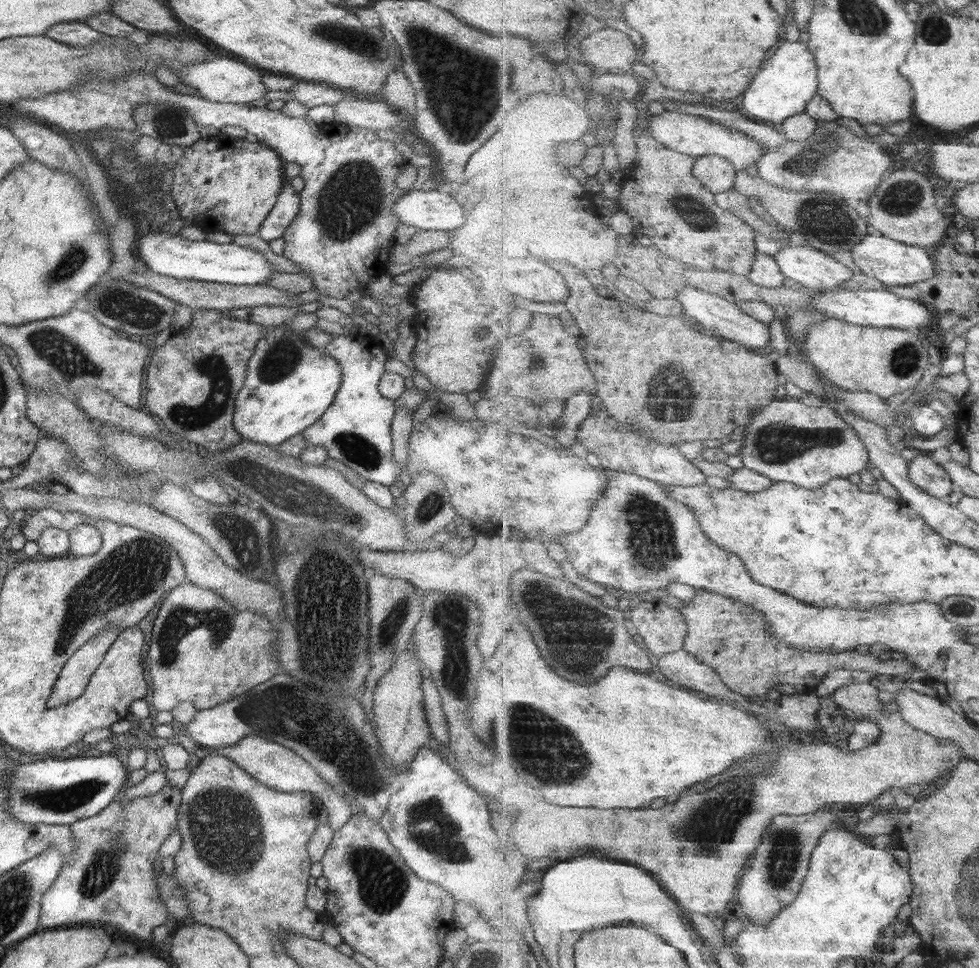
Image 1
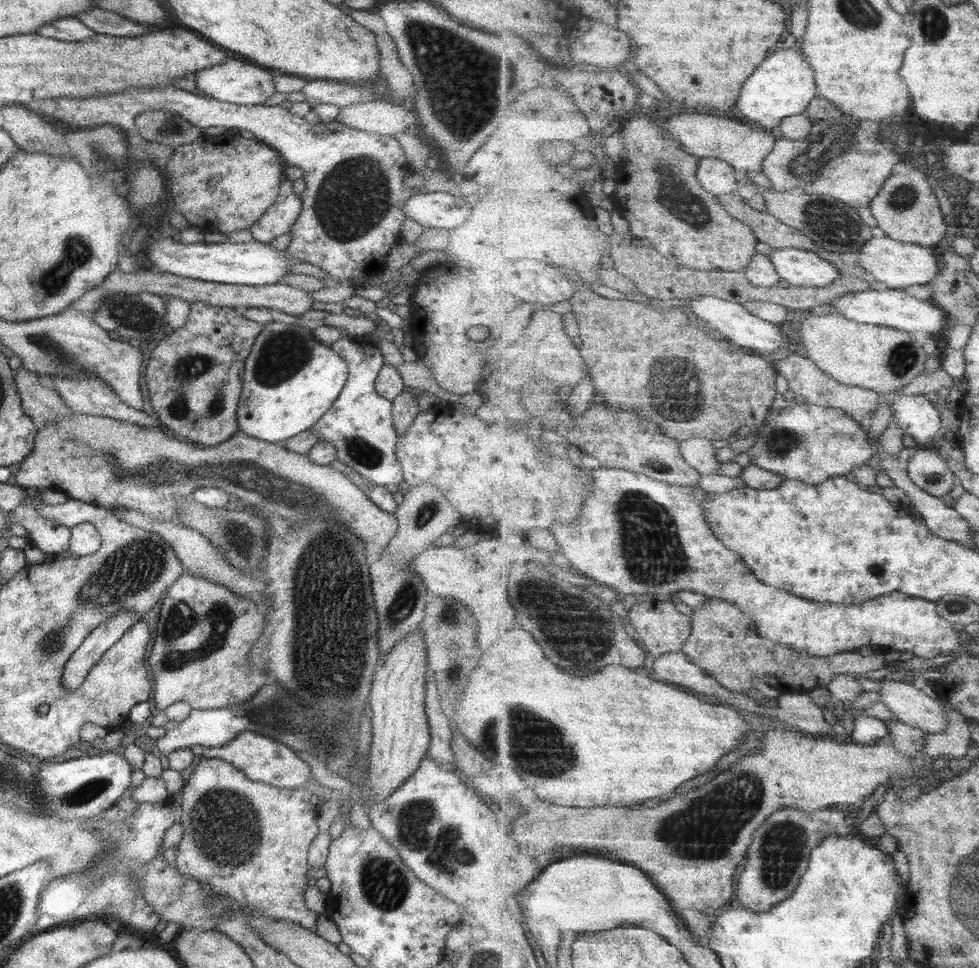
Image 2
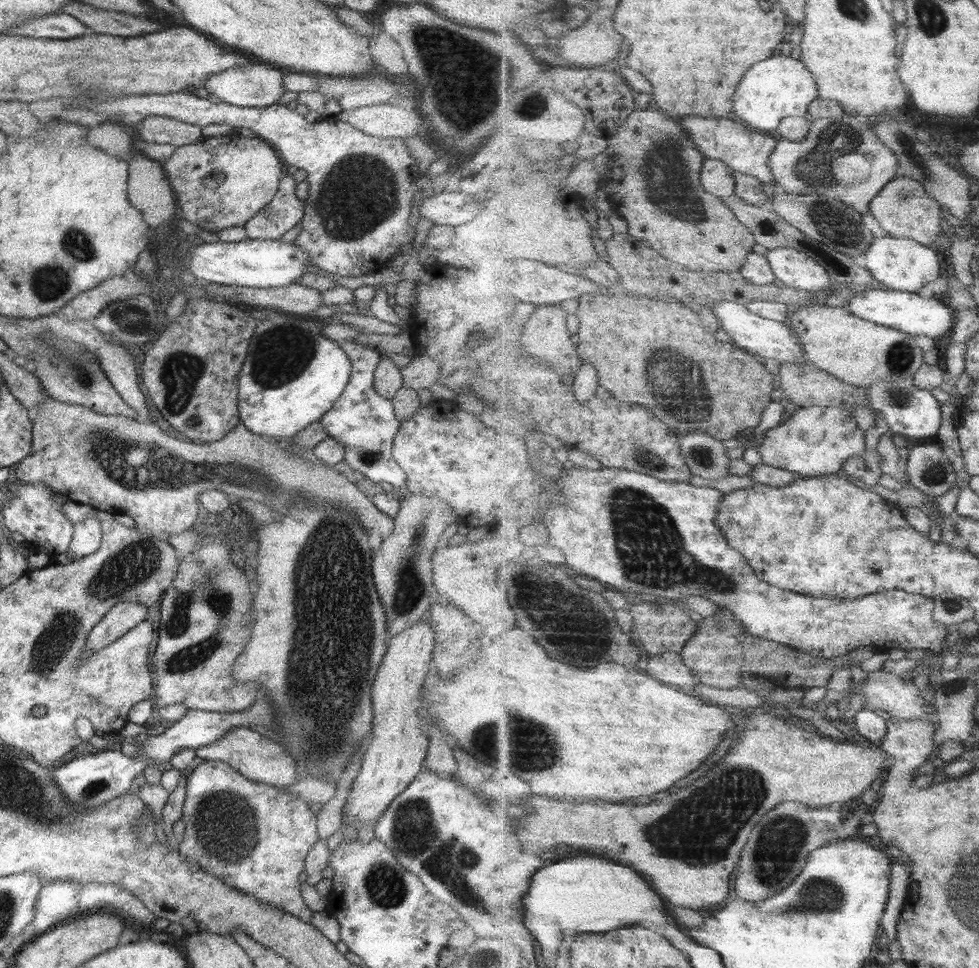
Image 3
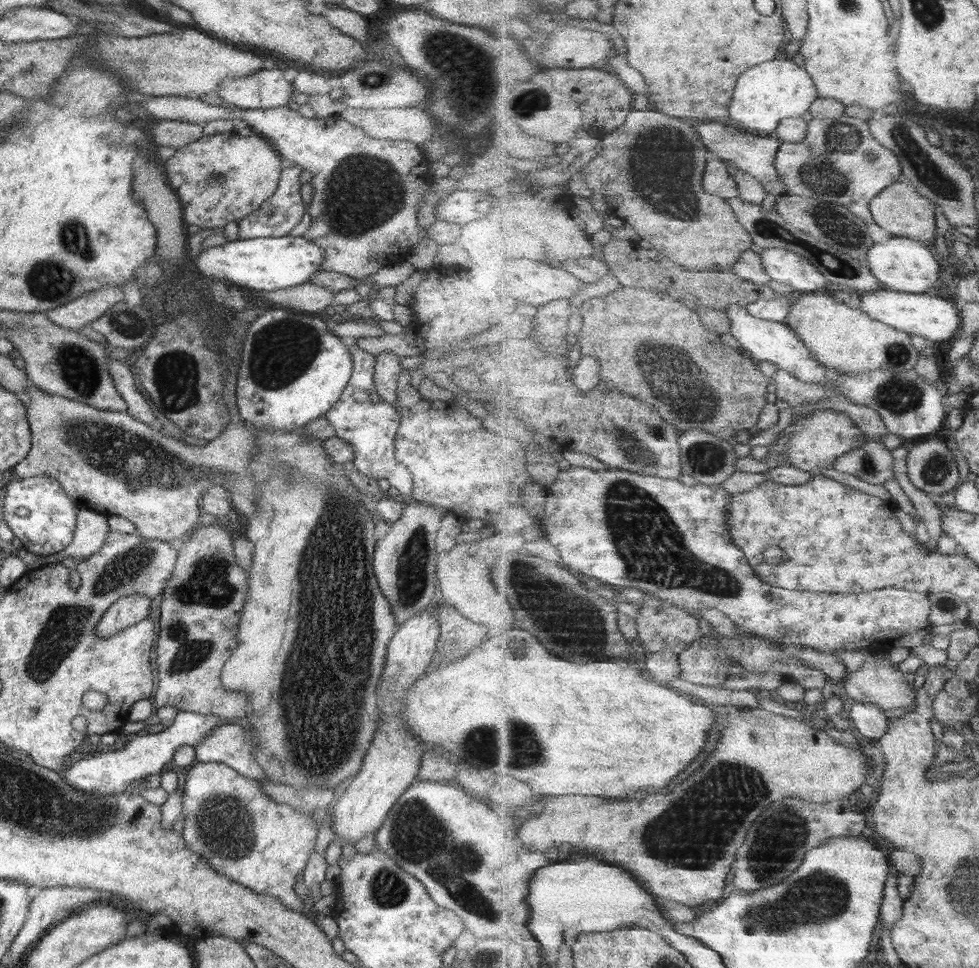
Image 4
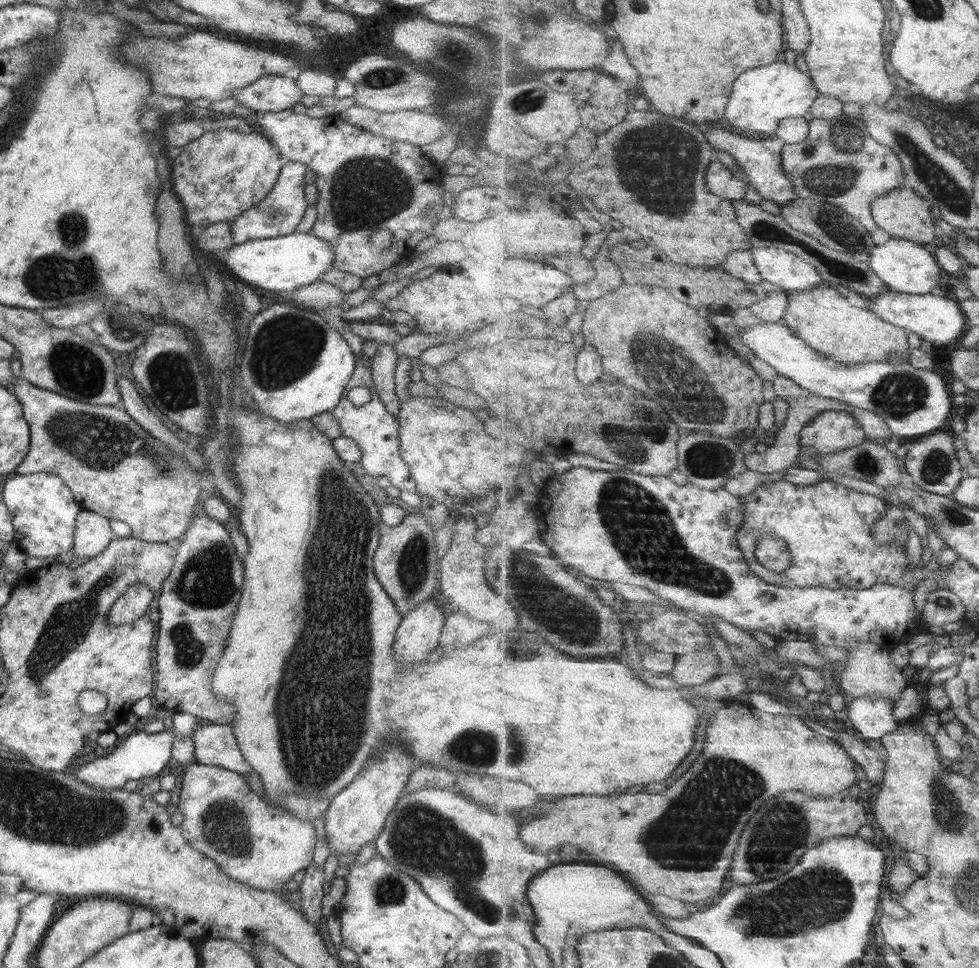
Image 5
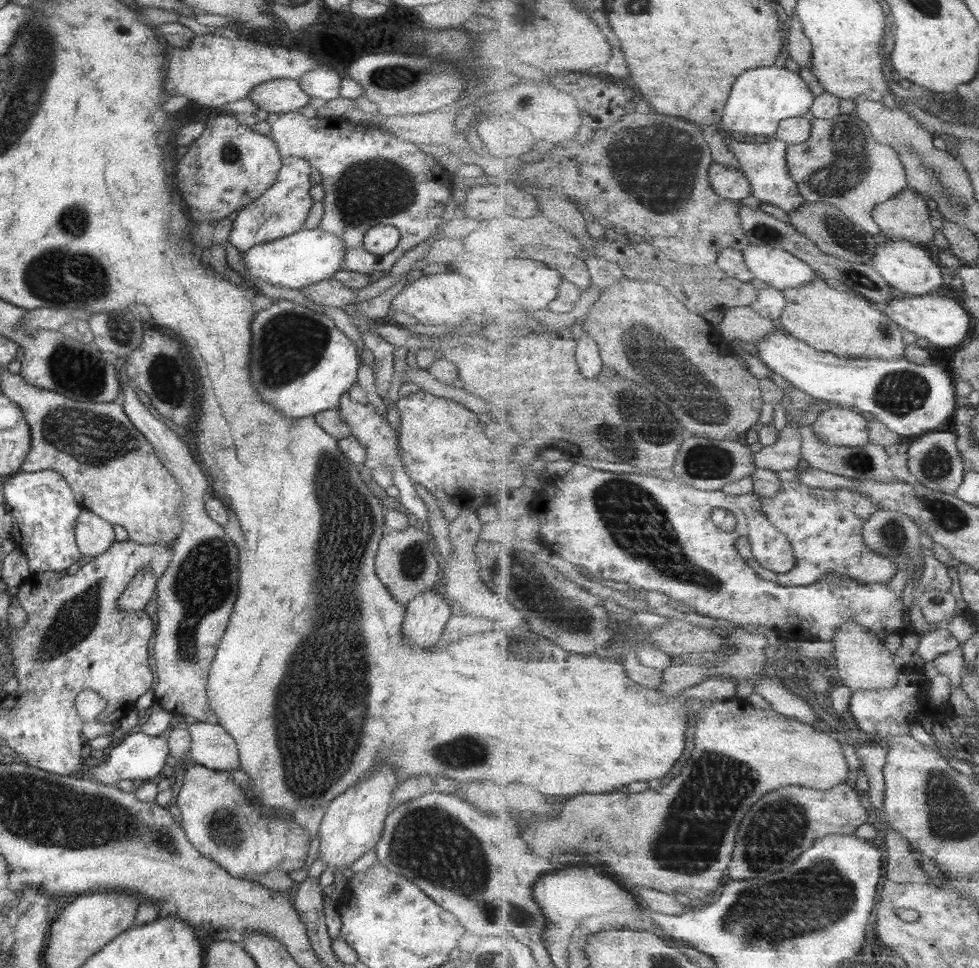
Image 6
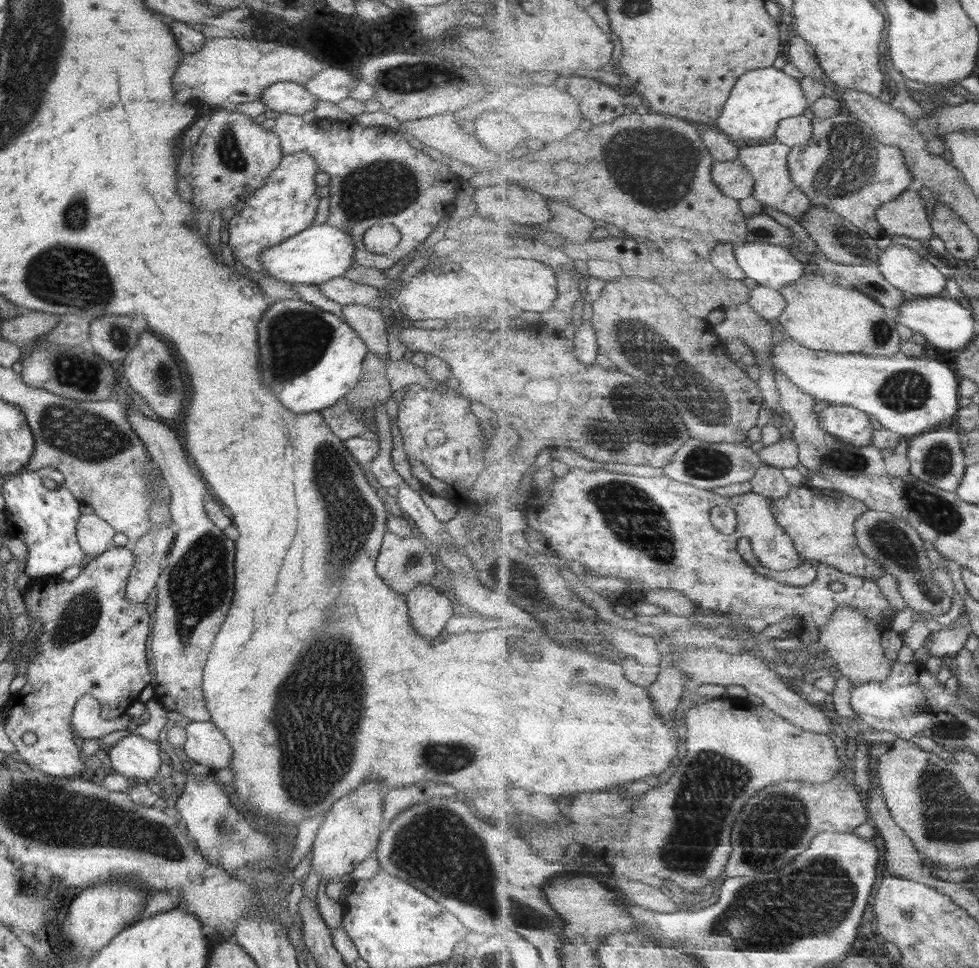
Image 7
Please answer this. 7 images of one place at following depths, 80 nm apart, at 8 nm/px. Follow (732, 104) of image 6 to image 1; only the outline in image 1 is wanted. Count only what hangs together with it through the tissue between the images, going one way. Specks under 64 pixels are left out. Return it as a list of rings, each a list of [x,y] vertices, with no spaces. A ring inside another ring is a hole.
[[[784,43],[767,59],[752,84],[744,92],[742,104],[748,116],[761,124],[783,125],[790,117],[806,113],[807,105],[818,94],[818,66],[807,43]]]

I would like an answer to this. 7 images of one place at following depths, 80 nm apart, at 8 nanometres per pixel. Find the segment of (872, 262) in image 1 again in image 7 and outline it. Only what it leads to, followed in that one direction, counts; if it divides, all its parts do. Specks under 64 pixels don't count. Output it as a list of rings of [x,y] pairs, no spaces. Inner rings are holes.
[[[891,243],[882,253],[879,258],[878,266],[879,271],[883,273],[883,276],[893,285],[906,292],[910,297],[931,297],[939,292],[945,290],[947,286],[948,276],[945,276],[933,265],[927,258],[923,258],[922,254],[919,254],[916,250],[909,248],[908,246]]]

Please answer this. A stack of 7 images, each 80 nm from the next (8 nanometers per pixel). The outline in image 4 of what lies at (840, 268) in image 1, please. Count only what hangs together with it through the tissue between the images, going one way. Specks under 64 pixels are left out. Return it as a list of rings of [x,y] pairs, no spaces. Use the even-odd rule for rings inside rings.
[[[768,248],[760,255],[769,276],[791,286],[795,294],[824,291],[827,286],[827,278],[809,260],[792,250]]]

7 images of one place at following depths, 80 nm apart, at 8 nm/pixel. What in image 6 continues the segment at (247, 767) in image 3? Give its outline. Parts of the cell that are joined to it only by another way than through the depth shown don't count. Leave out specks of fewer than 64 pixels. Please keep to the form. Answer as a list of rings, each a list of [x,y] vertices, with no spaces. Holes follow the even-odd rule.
[[[199,722],[185,728],[191,739],[188,755],[195,761],[195,765],[228,772],[238,768],[234,740],[221,725]]]

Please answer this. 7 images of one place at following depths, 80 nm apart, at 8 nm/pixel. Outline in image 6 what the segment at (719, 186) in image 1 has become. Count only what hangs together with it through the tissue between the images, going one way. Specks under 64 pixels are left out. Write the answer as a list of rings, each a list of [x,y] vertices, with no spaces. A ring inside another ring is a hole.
[[[714,162],[709,169],[709,178],[717,194],[741,202],[752,194],[752,183],[743,170]]]

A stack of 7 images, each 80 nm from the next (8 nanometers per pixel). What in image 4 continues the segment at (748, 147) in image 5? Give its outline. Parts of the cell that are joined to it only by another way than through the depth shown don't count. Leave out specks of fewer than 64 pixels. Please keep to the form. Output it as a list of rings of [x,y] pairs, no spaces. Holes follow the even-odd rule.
[[[703,122],[696,126],[697,133],[701,135],[701,140],[708,146],[710,152],[715,153],[719,159],[734,162],[741,170],[752,174],[763,186],[765,190],[779,198],[785,194],[785,183],[776,169],[776,156],[783,144],[783,140],[775,139],[775,136],[765,136],[764,134],[749,134],[742,132],[735,126],[725,126],[719,122]]]

